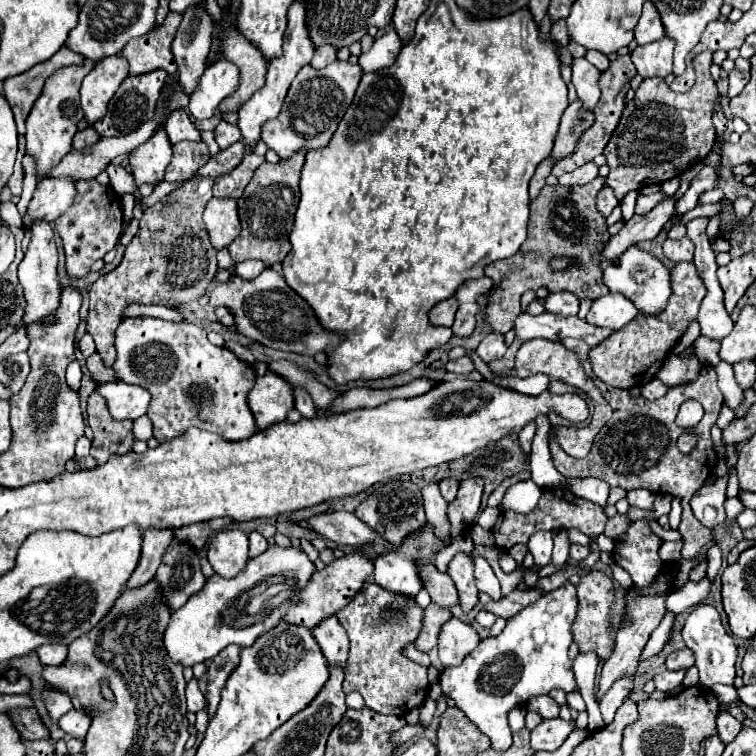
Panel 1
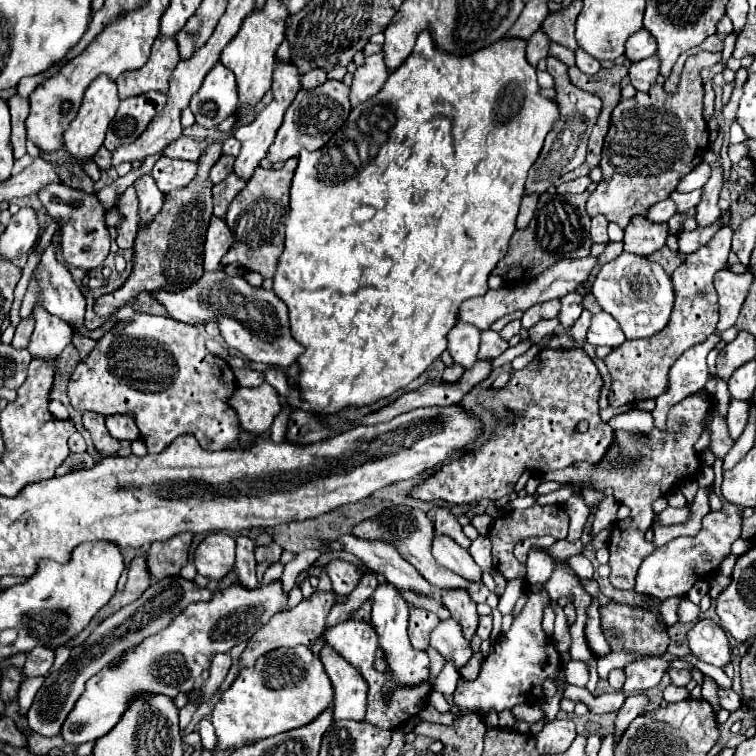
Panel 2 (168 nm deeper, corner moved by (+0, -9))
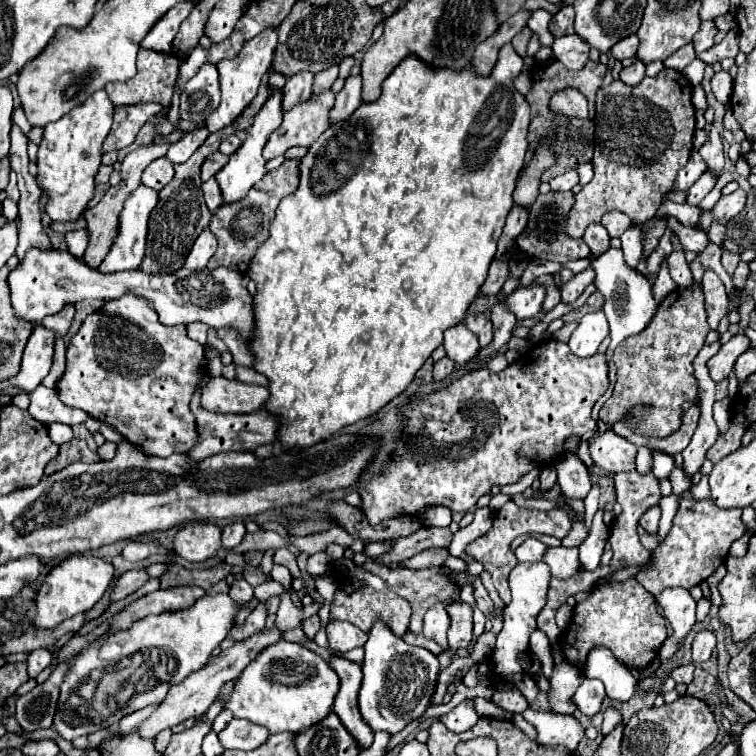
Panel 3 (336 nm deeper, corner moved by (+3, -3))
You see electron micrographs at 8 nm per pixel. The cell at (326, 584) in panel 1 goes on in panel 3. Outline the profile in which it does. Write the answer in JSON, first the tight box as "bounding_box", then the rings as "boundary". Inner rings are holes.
{"bounding_box":[137,627,281,739],"boundary":[[[273,627],[271,631],[259,631],[257,635],[245,639],[245,641],[241,641],[241,643],[235,643],[233,647],[229,647],[229,649],[223,651],[223,653],[219,653],[217,657],[211,657],[209,663],[207,663],[201,671],[195,671],[193,675],[185,677],[181,683],[177,683],[177,685],[173,685],[173,687],[169,689],[167,697],[161,701],[161,705],[157,707],[157,711],[155,711],[151,717],[147,717],[147,719],[137,727],[139,737],[143,737],[143,739],[155,739],[163,729],[171,729],[173,725],[177,725],[177,723],[181,723],[181,721],[185,721],[185,719],[191,719],[191,717],[193,717],[193,719],[201,717],[201,715],[211,707],[211,703],[217,699],[221,687],[223,687],[225,683],[229,683],[231,679],[239,677],[239,673],[241,673],[265,647],[277,643],[279,639],[281,639],[281,631],[279,631],[277,627]]]}

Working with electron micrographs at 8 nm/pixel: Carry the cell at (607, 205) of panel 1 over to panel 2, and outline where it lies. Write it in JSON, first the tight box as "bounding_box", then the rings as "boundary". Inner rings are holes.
{"bounding_box":[590,215,608,243],"boundary":[[[604,215],[592,217],[592,229],[590,229],[590,235],[592,235],[592,241],[594,241],[594,243],[604,243],[604,241],[608,241],[606,227],[608,227],[608,221],[606,221]]]}

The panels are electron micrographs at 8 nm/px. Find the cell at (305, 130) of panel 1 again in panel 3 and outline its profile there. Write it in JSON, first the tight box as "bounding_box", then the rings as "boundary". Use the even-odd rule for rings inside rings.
{"bounding_box":[263,91,335,161],"boundary":[[[325,91],[287,111],[279,129],[271,133],[263,157],[269,161],[291,147],[311,147],[311,143],[329,129],[329,107],[333,107],[333,101],[335,95]]]}

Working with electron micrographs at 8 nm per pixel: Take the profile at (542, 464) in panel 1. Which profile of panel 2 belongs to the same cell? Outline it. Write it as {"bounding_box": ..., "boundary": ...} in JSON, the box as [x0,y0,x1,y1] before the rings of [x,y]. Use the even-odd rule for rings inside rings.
{"bounding_box":[447,325,480,369],"boundary":[[[456,325],[447,335],[447,351],[456,363],[470,369],[476,363],[480,346],[480,330],[474,325]],[[468,333],[468,335],[466,335]]]}

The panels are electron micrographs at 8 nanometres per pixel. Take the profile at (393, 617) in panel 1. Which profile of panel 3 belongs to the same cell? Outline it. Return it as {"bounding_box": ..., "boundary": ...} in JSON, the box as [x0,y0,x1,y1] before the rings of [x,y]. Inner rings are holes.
{"bounding_box":[327,621,367,651],"boundary":[[[329,621],[327,641],[333,651],[351,651],[367,643],[367,633],[353,627],[349,621]]]}

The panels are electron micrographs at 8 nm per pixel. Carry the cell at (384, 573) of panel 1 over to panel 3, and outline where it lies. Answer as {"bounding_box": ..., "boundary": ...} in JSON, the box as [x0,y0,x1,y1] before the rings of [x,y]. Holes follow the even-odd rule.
{"bounding_box":[357,621,439,735],"boundary":[[[377,621],[369,631],[361,669],[363,681],[357,695],[357,705],[363,721],[371,727],[373,733],[385,731],[389,735],[395,735],[411,721],[421,717],[431,705],[431,697],[435,693],[439,677],[437,657],[423,647],[411,647],[403,643],[389,629],[385,629],[381,621]]]}

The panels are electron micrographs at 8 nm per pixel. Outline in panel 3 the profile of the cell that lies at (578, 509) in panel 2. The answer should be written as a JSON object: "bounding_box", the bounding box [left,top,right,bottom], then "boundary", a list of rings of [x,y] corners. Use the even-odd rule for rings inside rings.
{"bounding_box":[555,453,591,499],"boundary":[[[563,453],[561,459],[555,463],[555,469],[557,469],[557,483],[563,495],[585,499],[585,495],[591,489],[591,479],[585,463],[575,453]]]}

